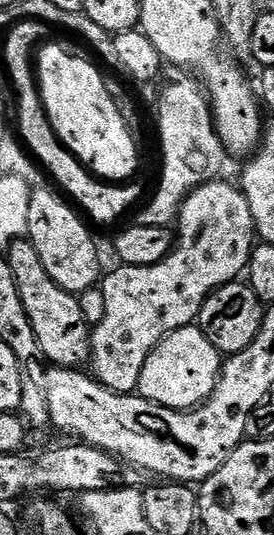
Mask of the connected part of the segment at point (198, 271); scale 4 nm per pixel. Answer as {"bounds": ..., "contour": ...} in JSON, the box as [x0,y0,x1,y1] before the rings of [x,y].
{"bounds":[89,181,257,395],"contour":[[[212,181],[203,183],[196,187],[186,201],[183,202],[183,208],[179,210],[177,220],[177,246],[172,250],[170,255],[154,263],[148,267],[128,267],[126,265],[116,266],[116,271],[111,271],[102,276],[101,286],[103,296],[105,297],[105,317],[101,317],[101,321],[91,327],[91,358],[89,360],[89,371],[96,381],[101,385],[105,385],[109,389],[113,389],[122,395],[130,395],[138,388],[141,381],[141,369],[145,369],[145,361],[149,357],[149,353],[153,353],[153,349],[158,345],[170,331],[176,331],[182,327],[192,326],[198,320],[201,309],[205,305],[205,301],[210,297],[212,291],[216,291],[219,287],[224,287],[226,283],[234,283],[247,270],[247,262],[251,260],[251,248],[256,246],[257,236],[255,233],[255,222],[253,221],[253,213],[249,213],[249,201],[245,201],[242,190],[238,186],[235,187],[231,183],[223,183],[224,181]]]}

